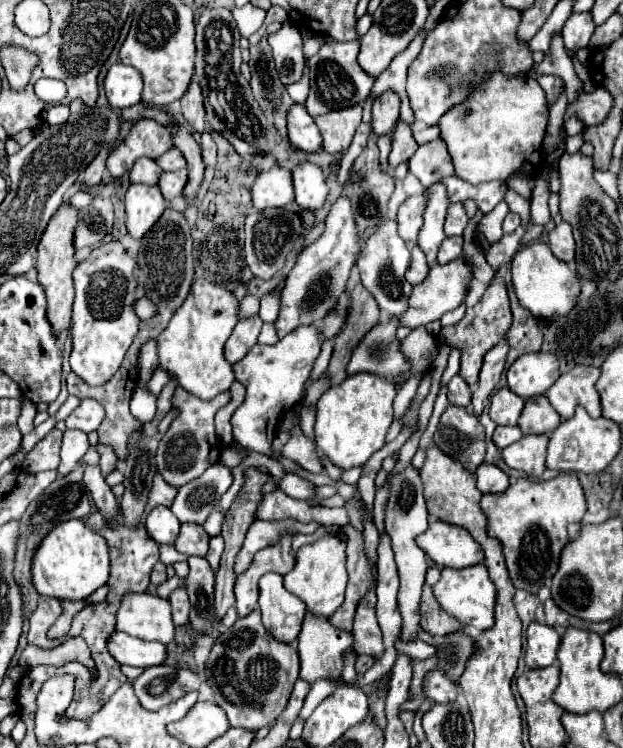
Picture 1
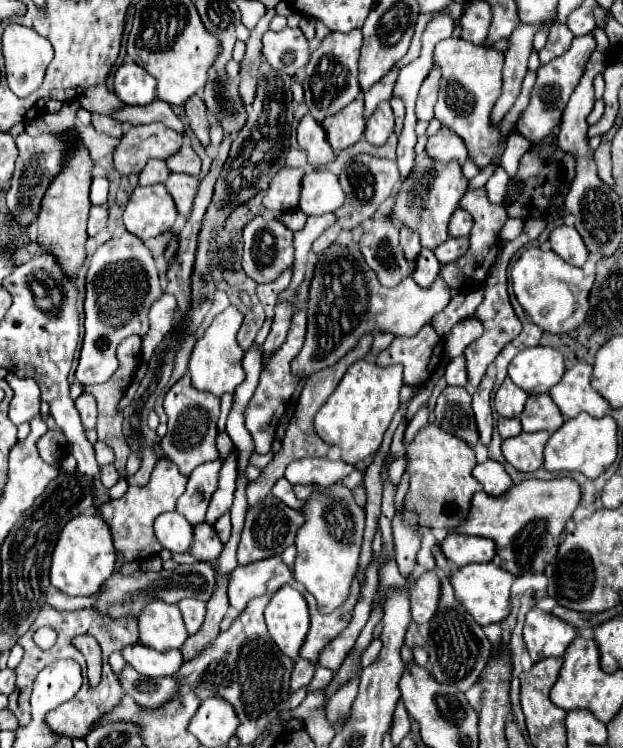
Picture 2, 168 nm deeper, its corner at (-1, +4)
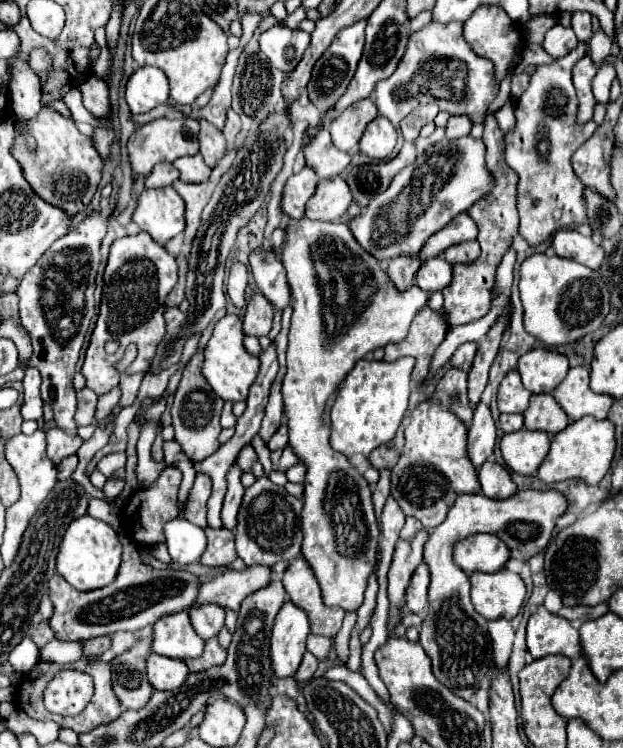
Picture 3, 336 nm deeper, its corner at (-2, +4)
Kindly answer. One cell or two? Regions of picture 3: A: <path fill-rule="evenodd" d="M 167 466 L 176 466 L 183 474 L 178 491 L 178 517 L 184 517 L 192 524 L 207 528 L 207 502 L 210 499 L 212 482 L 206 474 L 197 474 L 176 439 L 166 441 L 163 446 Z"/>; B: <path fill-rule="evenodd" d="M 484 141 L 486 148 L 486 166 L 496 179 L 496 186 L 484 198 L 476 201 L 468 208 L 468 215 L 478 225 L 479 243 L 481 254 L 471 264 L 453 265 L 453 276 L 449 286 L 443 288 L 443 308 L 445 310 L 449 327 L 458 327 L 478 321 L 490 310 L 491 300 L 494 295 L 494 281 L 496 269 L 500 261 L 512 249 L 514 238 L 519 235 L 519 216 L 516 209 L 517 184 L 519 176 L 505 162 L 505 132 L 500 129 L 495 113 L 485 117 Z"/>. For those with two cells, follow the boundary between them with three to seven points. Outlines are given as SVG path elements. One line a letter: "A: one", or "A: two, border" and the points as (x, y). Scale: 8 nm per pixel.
A: two, border (197, 474), (189, 489), (183, 516)
B: one

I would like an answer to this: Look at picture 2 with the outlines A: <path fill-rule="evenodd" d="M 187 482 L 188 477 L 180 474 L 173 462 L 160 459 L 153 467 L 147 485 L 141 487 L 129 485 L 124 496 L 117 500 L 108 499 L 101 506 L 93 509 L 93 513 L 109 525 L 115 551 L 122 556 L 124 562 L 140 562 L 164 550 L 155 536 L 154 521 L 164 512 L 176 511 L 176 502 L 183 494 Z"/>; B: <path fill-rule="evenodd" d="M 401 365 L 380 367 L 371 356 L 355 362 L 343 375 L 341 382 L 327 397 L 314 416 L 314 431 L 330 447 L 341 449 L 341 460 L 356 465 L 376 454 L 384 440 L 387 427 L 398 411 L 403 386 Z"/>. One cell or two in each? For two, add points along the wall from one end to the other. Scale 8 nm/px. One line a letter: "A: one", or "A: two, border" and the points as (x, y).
A: one
B: one

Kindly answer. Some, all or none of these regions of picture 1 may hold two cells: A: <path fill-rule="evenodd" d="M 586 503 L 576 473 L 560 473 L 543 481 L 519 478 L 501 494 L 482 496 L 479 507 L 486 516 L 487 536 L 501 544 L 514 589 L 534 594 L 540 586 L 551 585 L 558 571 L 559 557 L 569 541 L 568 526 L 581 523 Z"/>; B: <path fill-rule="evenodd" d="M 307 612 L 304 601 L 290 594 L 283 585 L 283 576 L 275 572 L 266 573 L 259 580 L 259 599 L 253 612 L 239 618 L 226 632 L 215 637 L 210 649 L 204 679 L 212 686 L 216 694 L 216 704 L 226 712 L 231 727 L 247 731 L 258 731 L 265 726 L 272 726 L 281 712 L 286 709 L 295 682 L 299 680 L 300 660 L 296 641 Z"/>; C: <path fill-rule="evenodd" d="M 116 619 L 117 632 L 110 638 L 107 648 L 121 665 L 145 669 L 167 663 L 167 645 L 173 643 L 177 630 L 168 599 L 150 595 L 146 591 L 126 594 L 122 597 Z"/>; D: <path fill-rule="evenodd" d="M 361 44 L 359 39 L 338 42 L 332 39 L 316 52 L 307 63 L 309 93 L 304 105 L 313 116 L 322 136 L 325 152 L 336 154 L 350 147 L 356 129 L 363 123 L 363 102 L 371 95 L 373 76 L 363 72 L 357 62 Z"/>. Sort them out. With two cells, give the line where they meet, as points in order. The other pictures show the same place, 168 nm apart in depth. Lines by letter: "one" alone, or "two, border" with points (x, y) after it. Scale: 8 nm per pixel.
A: one
B: two, border (257, 607), (260, 611), (260, 619), (263, 626), (276, 639), (293, 645)
C: two, border (117, 631), (124, 631), (133, 637), (154, 640), (166, 645)
D: two, border (362, 105), (355, 103), (342, 109), (333, 109), (325, 114), (313, 117)

